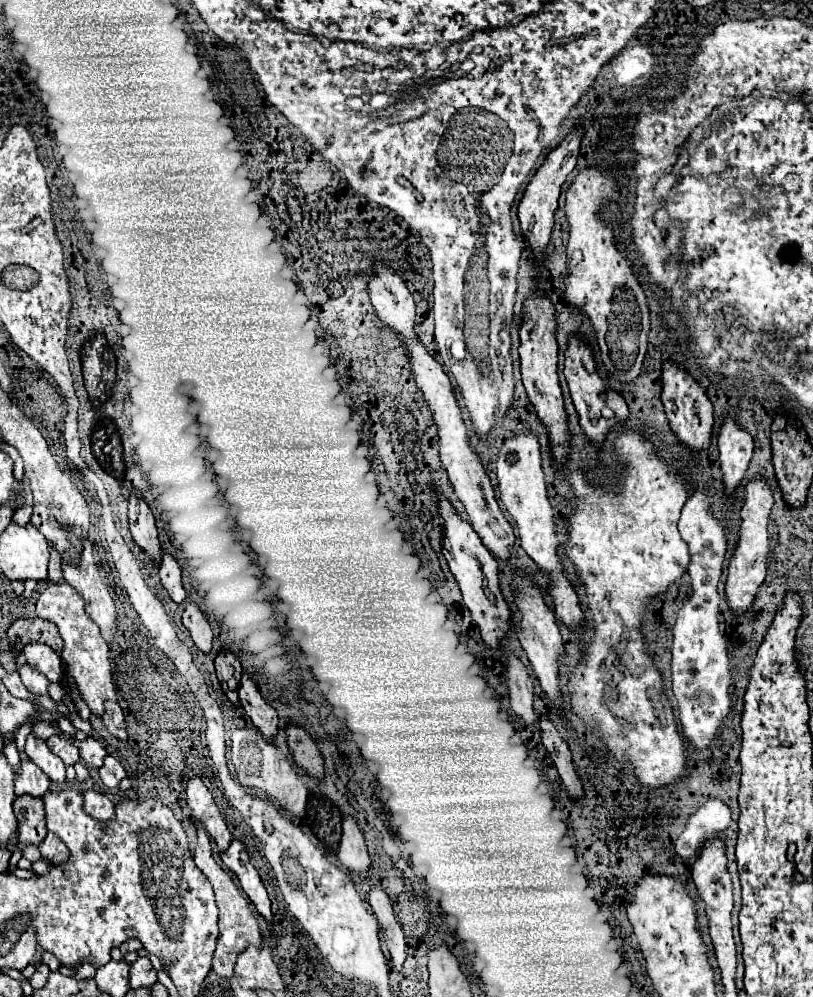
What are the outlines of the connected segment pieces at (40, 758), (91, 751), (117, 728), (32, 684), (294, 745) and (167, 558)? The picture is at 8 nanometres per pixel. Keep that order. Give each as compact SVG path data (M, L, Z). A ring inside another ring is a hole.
M30 734L26 739L24 751L30 757L30 761L34 761L50 777L54 785L62 785L66 781L66 765L50 751L45 741Z
M56 729L56 733L58 733L60 737L70 739L70 741L76 743L76 747L80 749L80 757L82 757L84 763L88 763L90 767L102 767L102 759L104 759L104 755L106 755L106 749L104 749L94 737L88 737L86 741L78 741L78 739L70 737L68 733L62 733L60 729Z
M106 701L106 713L104 713L104 725L110 731L110 735L114 735L120 741L128 741L128 733L126 733L126 721L122 715L122 709L116 701Z
M24 665L24 667L20 669L20 677L22 677L24 685L26 685L32 693L48 693L48 685L50 685L50 681L46 679L46 675L38 673L36 669Z
M292 725L292 727L286 729L286 739L288 739L288 749L294 757L294 763L300 769L304 769L304 773L308 777L322 781L322 777L324 777L322 763L324 761L322 761L322 755L318 751L316 743L310 739L310 735L304 729Z
M164 553L164 559L160 561L160 581L162 581L164 589L168 591L168 595L172 597L174 603L182 603L184 601L186 591L184 591L182 581L180 581L180 565L168 553Z

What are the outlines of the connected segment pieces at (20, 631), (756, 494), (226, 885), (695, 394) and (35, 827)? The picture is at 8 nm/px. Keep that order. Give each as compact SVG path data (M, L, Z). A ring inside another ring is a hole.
M16 619L8 627L8 641L10 641L10 651L22 651L28 643L46 643L52 649L60 651L62 649L62 639L58 635L58 629L50 621L42 619Z
M756 475L748 487L746 487L746 497L744 497L744 503L742 503L742 531L740 531L740 541L738 541L738 549L730 561L730 567L728 567L728 581L726 581L726 597L728 597L728 605L730 609L734 611L734 615L740 615L744 613L756 593L758 593L758 587L762 585L764 577L766 577L766 555L768 555L768 513L772 509L772 493L770 493L770 487Z
M198 829L198 843L196 843L196 849L194 849L194 861L196 861L196 867L212 883L212 889L214 889L214 895L216 895L216 905L220 909L220 923L218 923L220 925L220 937L218 937L218 945L216 945L216 951L214 951L212 971L218 973L222 979L230 979L232 971L234 971L236 957L244 951L244 947L248 947L248 945L260 947L260 943L262 943L260 927L244 891L240 891L236 887L236 883L232 881L232 877L214 861L212 847L210 847L210 835L204 829Z
M664 363L662 371L662 403L670 421L670 429L676 439L684 445L688 453L702 453L710 447L712 437L712 403L708 401L706 393L698 387L698 383L684 371L680 371L672 363Z
M20 795L14 801L14 813L18 819L18 845L10 857L10 871L16 869L18 859L22 857L22 849L26 845L40 845L46 837L46 823L44 823L44 803L32 795Z

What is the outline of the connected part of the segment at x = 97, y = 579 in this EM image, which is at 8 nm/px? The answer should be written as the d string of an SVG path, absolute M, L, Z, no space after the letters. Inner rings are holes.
M76 531L76 535L84 541L82 559L78 563L64 561L62 565L64 579L86 601L86 613L100 627L102 637L108 643L114 643L114 637L118 633L118 615L116 615L114 599L98 573L98 567L92 555L92 543L86 541L80 531Z

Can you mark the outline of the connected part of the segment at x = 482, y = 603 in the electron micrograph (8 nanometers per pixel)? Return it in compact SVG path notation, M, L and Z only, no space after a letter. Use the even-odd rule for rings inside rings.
M440 499L440 513L446 519L444 557L460 585L460 591L464 595L464 605L470 609L474 623L480 627L484 643L488 647L498 649L500 641L504 641L508 637L508 631L512 629L512 623L510 623L512 611L500 591L500 583L498 583L498 563L490 555L490 551L482 545L482 541L476 535L476 531L472 529L472 525L468 521L462 521L456 515L456 511L448 503L448 499Z

